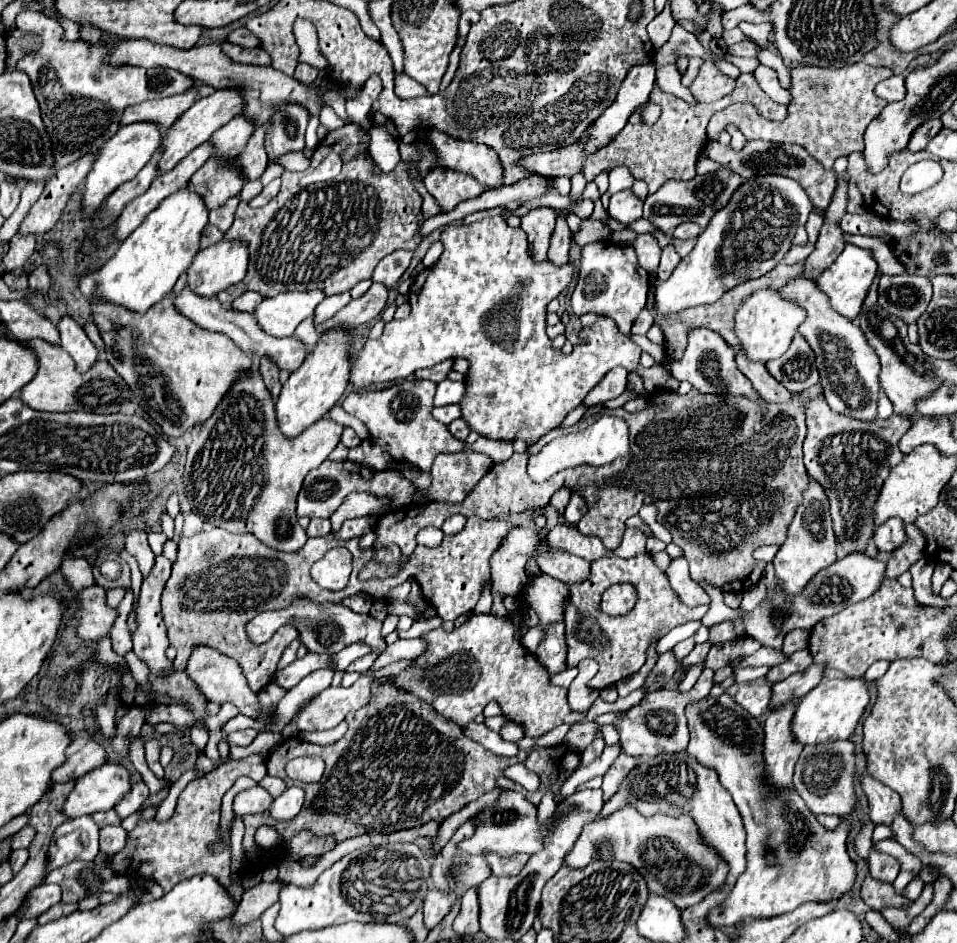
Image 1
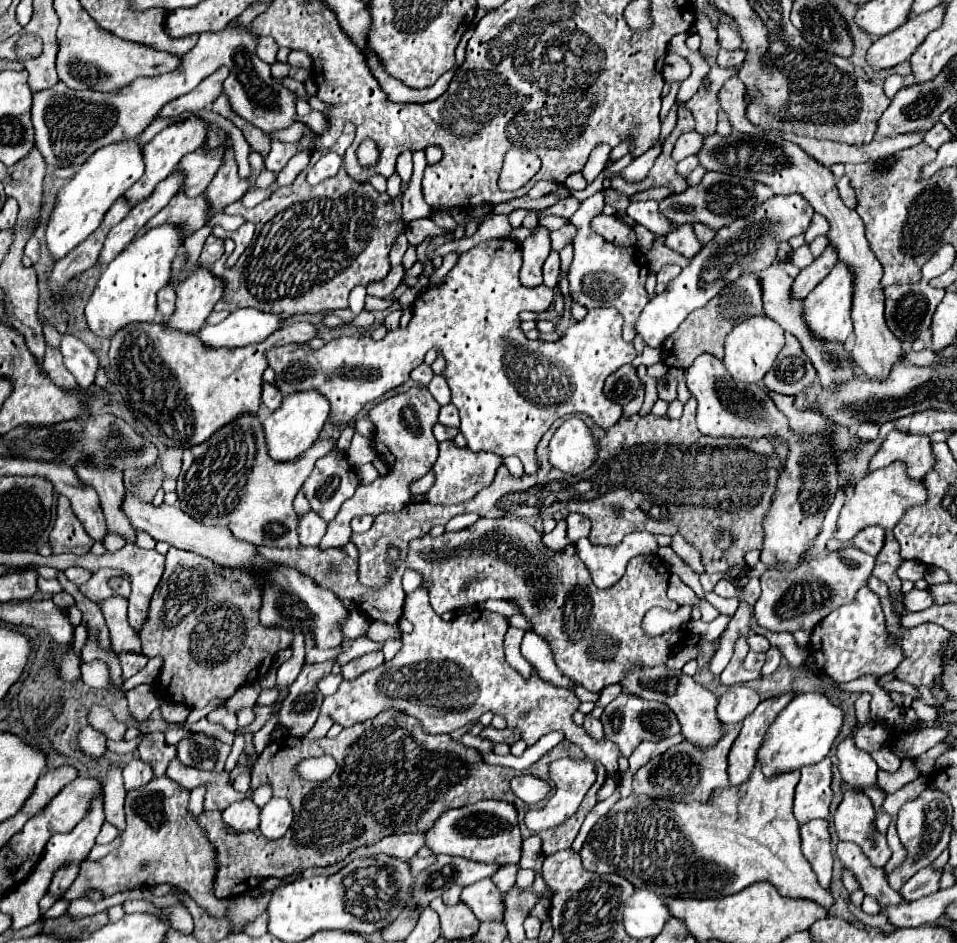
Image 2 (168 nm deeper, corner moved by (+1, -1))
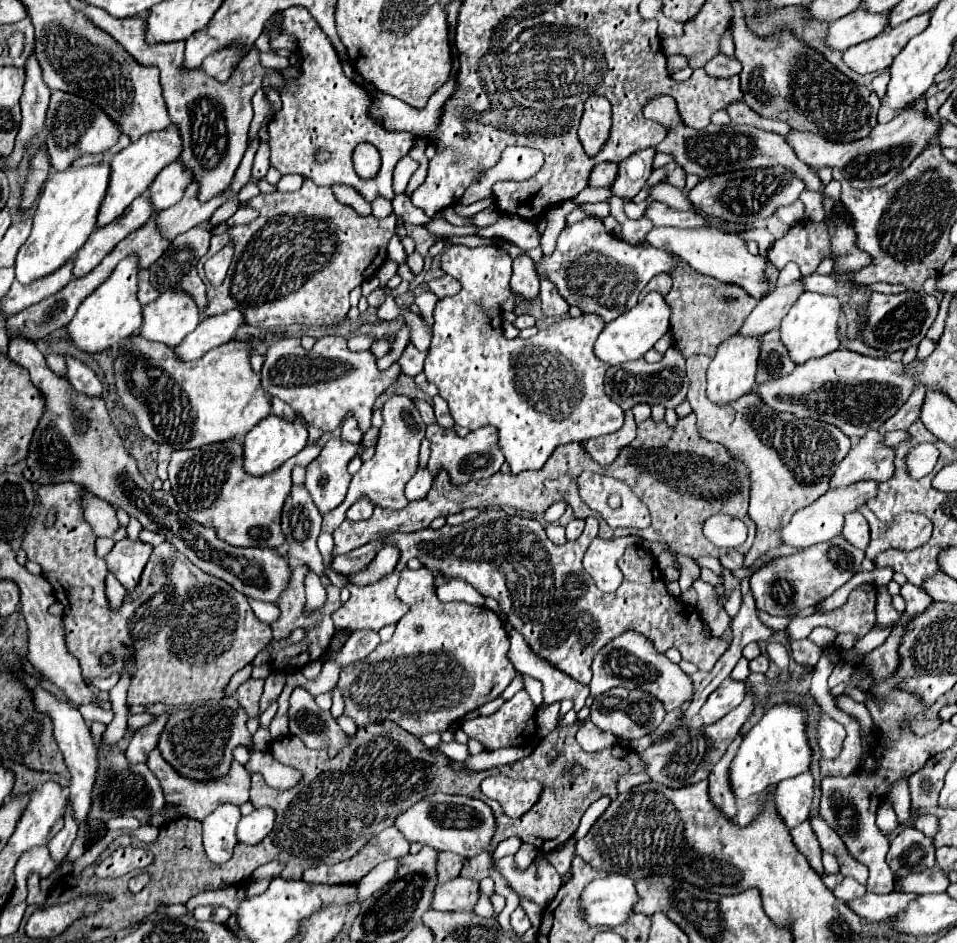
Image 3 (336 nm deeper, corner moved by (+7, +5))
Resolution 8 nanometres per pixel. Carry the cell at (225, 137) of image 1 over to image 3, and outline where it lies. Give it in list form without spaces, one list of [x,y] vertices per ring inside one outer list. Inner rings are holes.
[[[180,161],[172,163],[172,167],[164,167],[164,171],[160,171],[160,175],[152,181],[152,187],[146,191],[152,209],[162,211],[176,205],[188,185],[188,171],[180,167]]]

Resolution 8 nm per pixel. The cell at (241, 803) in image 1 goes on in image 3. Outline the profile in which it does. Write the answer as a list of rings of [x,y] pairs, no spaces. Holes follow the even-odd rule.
[[[228,803],[220,805],[202,821],[204,849],[212,863],[226,863],[232,857],[232,849],[236,847],[236,825],[240,817],[240,809]]]

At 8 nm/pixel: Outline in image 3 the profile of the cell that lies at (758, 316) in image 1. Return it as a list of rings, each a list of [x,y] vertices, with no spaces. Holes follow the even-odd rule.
[[[734,335],[732,339],[728,339],[728,343],[722,343],[706,373],[708,375],[708,389],[706,389],[708,399],[716,405],[730,405],[732,401],[750,393],[754,387],[758,355],[760,355],[760,339],[742,339],[742,335]]]

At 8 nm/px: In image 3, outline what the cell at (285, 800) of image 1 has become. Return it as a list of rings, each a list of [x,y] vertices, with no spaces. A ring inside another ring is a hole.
[[[268,809],[252,811],[250,815],[242,817],[242,821],[238,823],[238,829],[236,829],[238,843],[244,843],[244,845],[260,843],[268,835],[268,831],[272,831],[272,823],[274,823],[272,811]]]

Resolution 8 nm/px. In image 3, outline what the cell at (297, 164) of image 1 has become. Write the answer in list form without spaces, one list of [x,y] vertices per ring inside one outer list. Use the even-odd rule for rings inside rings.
[[[258,89],[258,91],[254,93],[254,97],[252,97],[252,107],[254,107],[254,119],[252,119],[250,137],[258,135],[262,123],[264,123],[264,119],[266,119],[268,115],[274,115],[274,109],[272,109],[270,101],[268,101],[266,97],[262,97],[262,91],[260,91],[260,89]]]

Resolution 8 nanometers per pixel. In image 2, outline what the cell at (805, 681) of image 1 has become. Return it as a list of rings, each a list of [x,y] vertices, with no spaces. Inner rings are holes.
[[[786,691],[780,697],[770,697],[762,701],[742,723],[742,731],[736,737],[730,755],[728,755],[728,777],[730,787],[744,783],[750,777],[750,771],[756,763],[756,751],[760,749],[768,727],[778,717],[778,713],[794,699],[794,691]]]

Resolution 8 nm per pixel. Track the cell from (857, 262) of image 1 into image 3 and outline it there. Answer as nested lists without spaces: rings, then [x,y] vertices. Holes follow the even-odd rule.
[[[808,291],[800,295],[800,299],[792,305],[792,309],[782,319],[782,325],[780,325],[780,341],[784,343],[792,363],[802,365],[810,359],[818,359],[840,349],[840,341],[836,337],[838,315],[840,315],[840,301],[836,297],[808,293]]]

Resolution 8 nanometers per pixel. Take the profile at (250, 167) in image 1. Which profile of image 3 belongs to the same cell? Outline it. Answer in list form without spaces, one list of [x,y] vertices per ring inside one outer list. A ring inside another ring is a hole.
[[[190,183],[184,189],[184,197],[176,205],[160,211],[156,215],[154,223],[160,229],[160,235],[164,235],[164,239],[172,241],[176,235],[180,235],[196,225],[206,223],[224,201],[226,201],[226,193],[208,203],[200,203],[196,199],[196,187],[192,187],[192,183]]]

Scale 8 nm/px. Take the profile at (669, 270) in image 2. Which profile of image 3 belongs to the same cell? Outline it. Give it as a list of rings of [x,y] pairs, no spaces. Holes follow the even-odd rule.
[[[656,275],[656,277],[644,287],[644,291],[640,293],[640,299],[644,299],[644,297],[646,297],[648,293],[652,293],[652,291],[656,291],[656,293],[660,293],[660,295],[668,295],[670,287],[672,287],[670,275]]]

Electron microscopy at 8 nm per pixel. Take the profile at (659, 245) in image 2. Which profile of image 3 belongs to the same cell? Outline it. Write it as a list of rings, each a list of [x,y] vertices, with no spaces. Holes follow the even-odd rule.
[[[680,261],[682,267],[676,267],[676,273],[672,275],[672,289],[666,295],[666,303],[672,309],[672,319],[670,325],[676,333],[676,345],[680,347],[684,357],[692,357],[692,355],[708,355],[714,357],[716,349],[722,341],[726,341],[728,337],[736,335],[736,331],[740,329],[740,323],[744,323],[744,315],[748,315],[754,307],[756,307],[756,299],[752,299],[742,287],[732,287],[728,283],[720,283],[718,279],[712,277],[704,277],[692,269],[686,267],[684,261]]]

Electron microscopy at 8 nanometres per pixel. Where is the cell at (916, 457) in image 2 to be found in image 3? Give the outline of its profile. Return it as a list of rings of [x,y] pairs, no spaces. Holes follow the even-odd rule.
[[[868,431],[840,461],[836,473],[830,479],[832,487],[848,487],[858,481],[888,481],[894,471],[894,455],[888,445],[882,443],[880,431]]]

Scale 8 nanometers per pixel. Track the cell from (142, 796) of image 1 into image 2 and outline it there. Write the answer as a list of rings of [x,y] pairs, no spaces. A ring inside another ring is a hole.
[[[136,759],[124,767],[122,775],[124,775],[124,789],[126,789],[126,793],[130,793],[130,791],[136,791],[136,789],[144,787],[146,783],[150,783],[152,769],[144,761]]]

